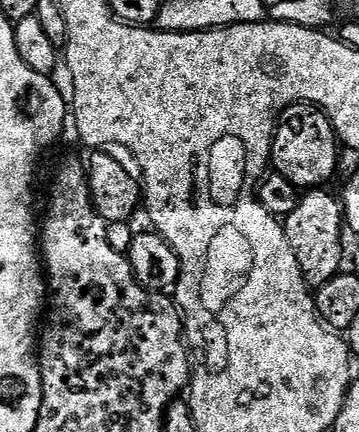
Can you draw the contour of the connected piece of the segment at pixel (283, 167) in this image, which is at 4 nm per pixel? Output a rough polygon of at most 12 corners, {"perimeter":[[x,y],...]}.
{"perimeter":[[316,104],[276,121],[271,169],[320,188],[336,174],[332,121]]}

